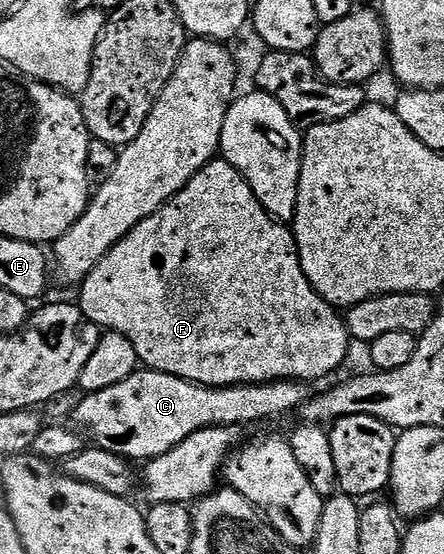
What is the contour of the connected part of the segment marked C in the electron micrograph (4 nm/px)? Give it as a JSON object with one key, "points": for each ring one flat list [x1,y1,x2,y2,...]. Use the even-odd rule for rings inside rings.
{"points":[[138,368,127,380,111,388,103,388,94,394,85,394,77,406,77,422,93,433,92,441,123,458,148,460,162,458,171,448,175,448,187,436,212,426,248,427,248,422,265,422,268,418,281,418,284,414,300,411,309,401,311,390,303,382,264,382,262,386,201,386,198,382,188,382,158,370]]}

